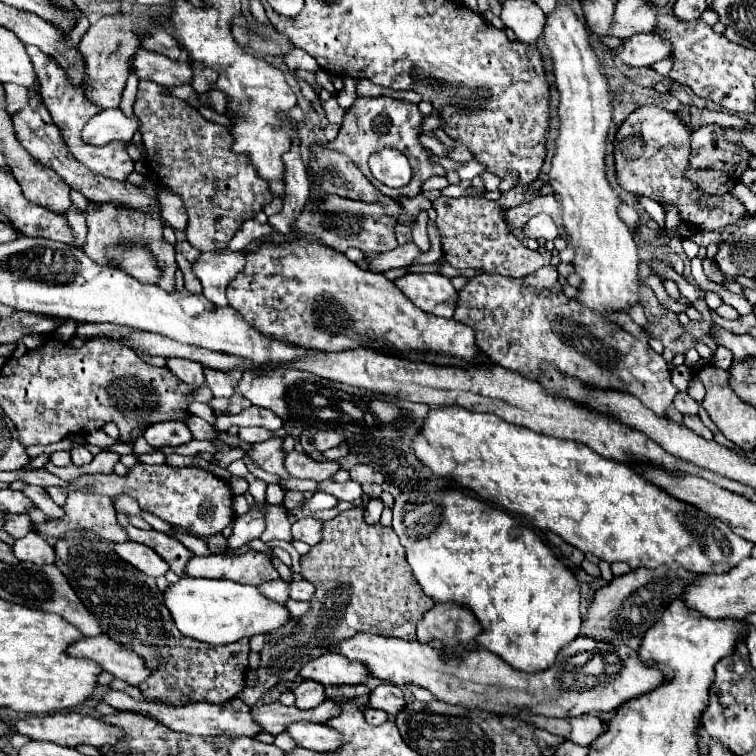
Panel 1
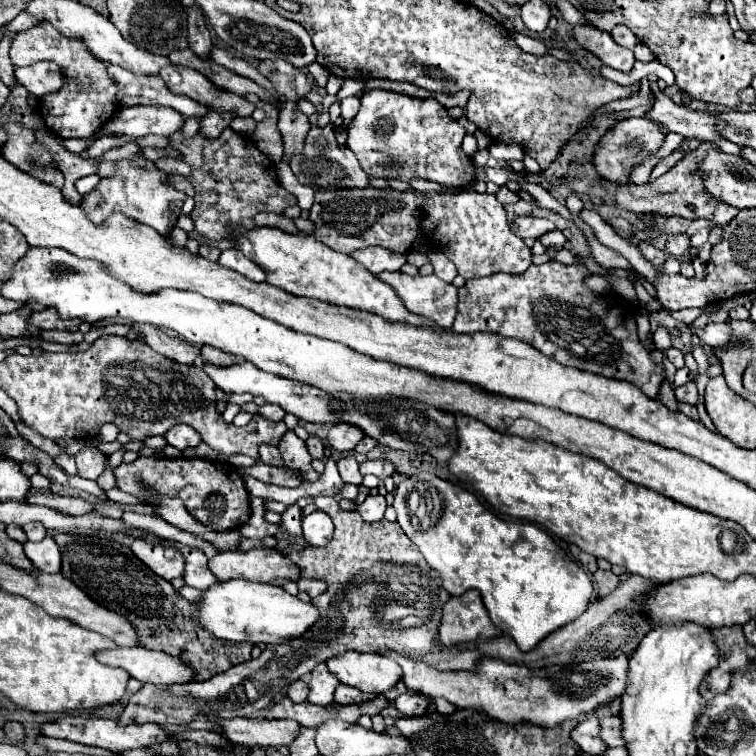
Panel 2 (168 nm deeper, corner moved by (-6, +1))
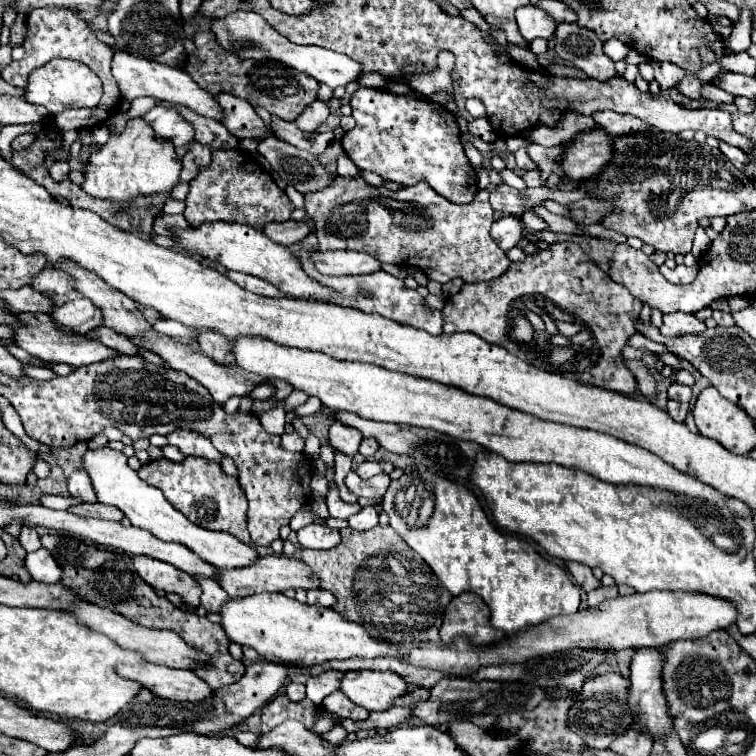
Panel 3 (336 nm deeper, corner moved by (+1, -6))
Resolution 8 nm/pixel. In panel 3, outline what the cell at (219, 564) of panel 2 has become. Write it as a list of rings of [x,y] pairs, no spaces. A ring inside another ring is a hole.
[[[262,556],[256,560],[256,564],[250,564],[248,568],[232,568],[232,570],[216,570],[216,582],[228,592],[230,598],[238,596],[252,596],[260,592],[286,592],[290,588],[318,588],[318,578],[312,574],[312,570],[296,560],[296,558],[286,558],[286,556]]]

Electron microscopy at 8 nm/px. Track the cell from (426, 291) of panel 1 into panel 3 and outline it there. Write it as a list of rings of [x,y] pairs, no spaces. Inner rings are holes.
[[[302,248],[298,252],[298,256],[302,256],[300,262],[302,262],[304,270],[308,272],[308,276],[312,276],[318,282],[322,282],[322,284],[326,284],[326,286],[330,286],[330,288],[336,290],[336,294],[334,294],[334,298],[330,302],[340,304],[340,306],[348,306],[348,308],[358,308],[362,312],[378,312],[380,316],[390,318],[394,322],[426,330],[430,334],[442,334],[442,310],[428,308],[426,302],[424,302],[424,298],[416,290],[406,288],[400,278],[396,278],[392,274],[386,274],[384,270],[368,274],[368,276],[324,276],[324,274],[316,272],[316,268],[312,266],[310,252],[312,250]]]

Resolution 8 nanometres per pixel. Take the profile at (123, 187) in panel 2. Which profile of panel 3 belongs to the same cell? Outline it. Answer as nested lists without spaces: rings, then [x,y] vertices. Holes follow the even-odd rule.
[[[134,118],[126,124],[124,132],[120,136],[112,136],[96,154],[90,156],[90,162],[84,170],[84,184],[82,190],[94,198],[104,198],[104,200],[134,200],[140,196],[158,196],[172,192],[172,188],[180,182],[180,170],[182,162],[178,160],[174,146],[168,142],[156,142],[154,140],[154,130],[140,118]]]

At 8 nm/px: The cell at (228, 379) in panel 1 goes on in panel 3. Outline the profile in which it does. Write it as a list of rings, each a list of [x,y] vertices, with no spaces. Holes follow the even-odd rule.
[[[202,334],[198,338],[198,346],[200,346],[200,352],[204,352],[216,364],[224,364],[224,366],[234,364],[234,356],[228,352],[230,350],[230,342],[224,336]]]

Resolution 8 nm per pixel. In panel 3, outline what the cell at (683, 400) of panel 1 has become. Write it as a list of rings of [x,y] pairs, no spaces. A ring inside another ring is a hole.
[[[672,382],[670,388],[668,388],[668,398],[670,398],[670,400],[676,400],[676,402],[690,402],[692,390],[690,390],[690,386]]]

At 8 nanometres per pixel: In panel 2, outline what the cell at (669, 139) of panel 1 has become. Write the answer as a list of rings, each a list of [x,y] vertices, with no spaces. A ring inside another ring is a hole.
[[[647,117],[617,121],[595,145],[595,153],[591,157],[591,163],[603,179],[613,181],[613,183],[627,183],[631,169],[637,163],[645,161],[649,157],[649,153],[655,153],[661,147],[663,137],[665,137],[663,129],[659,129],[659,125],[655,125],[653,121],[647,121]]]

